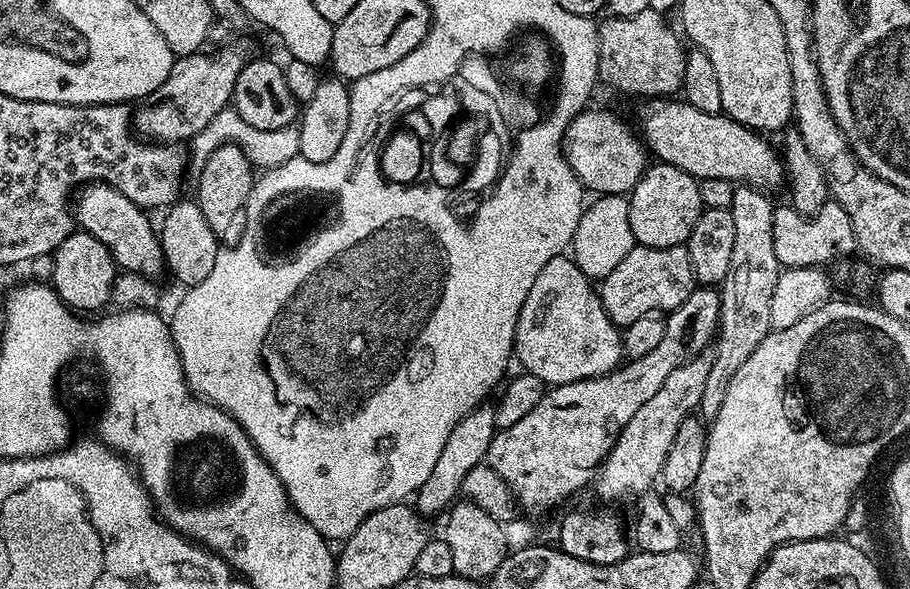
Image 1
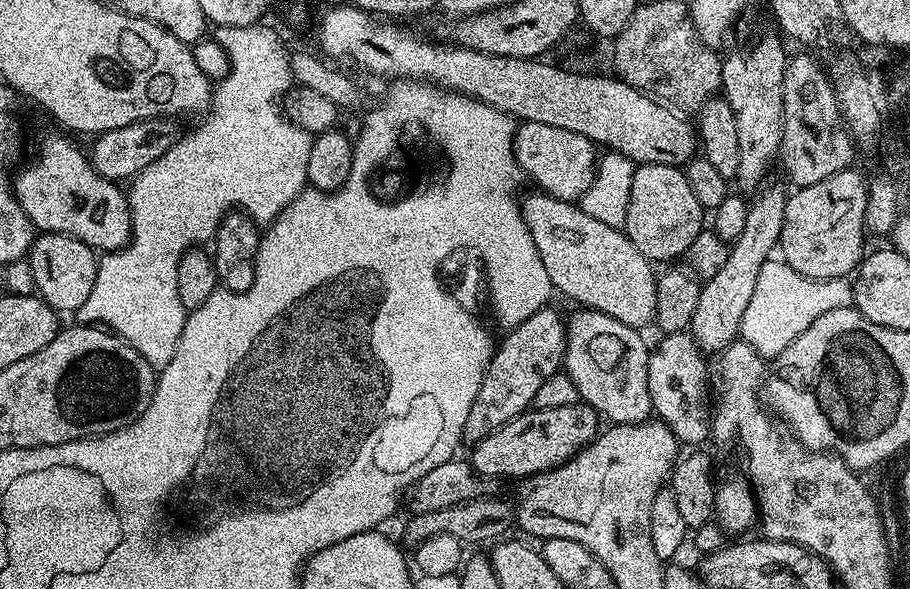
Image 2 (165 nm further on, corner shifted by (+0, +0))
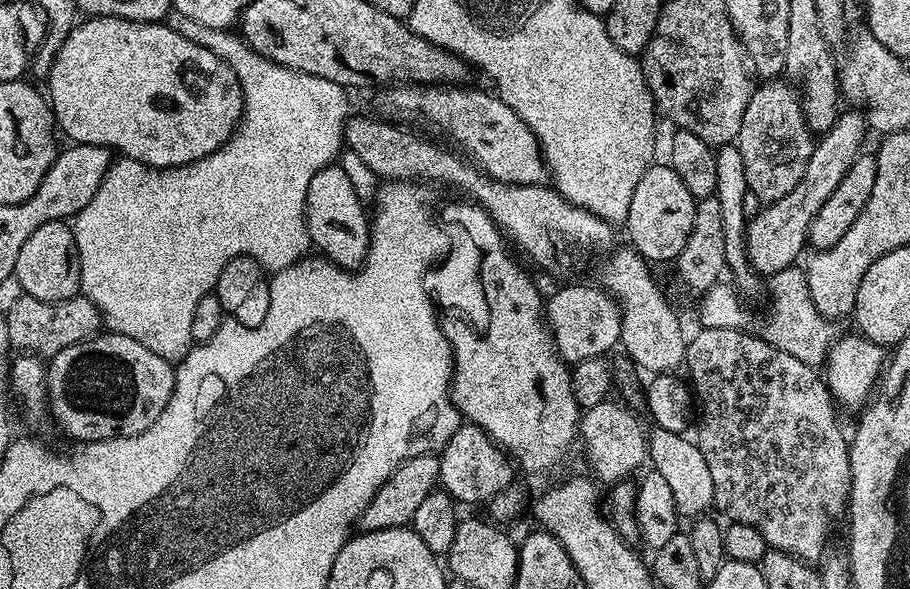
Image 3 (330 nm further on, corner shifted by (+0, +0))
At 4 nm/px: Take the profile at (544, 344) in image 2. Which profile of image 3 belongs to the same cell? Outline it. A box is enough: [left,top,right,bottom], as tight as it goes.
[546,284,620,366]

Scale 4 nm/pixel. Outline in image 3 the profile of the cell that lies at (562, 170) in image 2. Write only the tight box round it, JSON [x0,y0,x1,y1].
[376,84,549,185]

